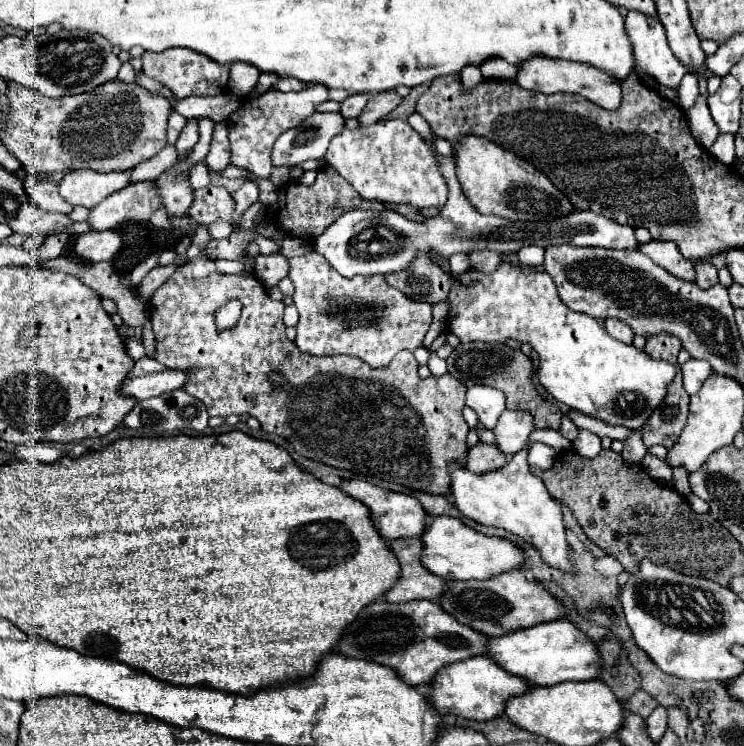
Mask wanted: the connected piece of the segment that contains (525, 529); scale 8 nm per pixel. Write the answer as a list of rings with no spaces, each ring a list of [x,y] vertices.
[[[527,448],[517,452],[509,464],[493,472],[475,474],[475,472],[469,472],[467,466],[459,462],[449,462],[447,472],[451,478],[451,502],[463,516],[479,524],[505,528],[517,536],[523,536],[541,552],[541,558],[547,564],[561,570],[571,570],[571,564],[567,558],[569,544],[565,538],[561,504],[557,504],[549,496],[543,482],[539,478],[533,478],[533,474],[529,472]]]

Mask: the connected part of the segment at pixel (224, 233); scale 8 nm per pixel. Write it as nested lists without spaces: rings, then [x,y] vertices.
[[[217,220],[209,225],[209,235],[211,240],[222,240],[228,238],[233,232],[232,223],[225,222],[225,220]]]

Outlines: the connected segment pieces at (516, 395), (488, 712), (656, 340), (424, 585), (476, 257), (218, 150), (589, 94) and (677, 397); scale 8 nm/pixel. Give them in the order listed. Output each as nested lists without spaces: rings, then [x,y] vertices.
[[[481,342],[459,344],[447,358],[447,368],[449,368],[449,374],[455,376],[457,380],[461,380],[465,386],[483,384],[483,386],[493,386],[493,388],[501,390],[507,396],[507,408],[531,412],[537,428],[559,430],[563,412],[553,402],[545,400],[537,392],[537,388],[533,384],[533,378],[535,378],[533,360],[529,356],[525,356],[521,350],[513,350],[505,344],[481,344]]]
[[[475,656],[443,668],[431,686],[429,700],[443,716],[461,716],[475,722],[489,722],[503,716],[505,704],[513,696],[523,696],[531,688],[525,678],[503,672],[503,668],[489,656]]]
[[[665,332],[649,336],[645,344],[645,352],[652,358],[665,360],[677,366],[677,354],[681,350],[681,342],[675,336],[669,336]]]
[[[421,538],[395,540],[389,544],[389,548],[401,562],[401,578],[385,594],[385,600],[393,604],[413,600],[439,600],[441,592],[445,592],[445,580],[435,574],[429,574],[427,568],[421,566]]]
[[[481,250],[481,252],[471,252],[469,260],[471,268],[479,268],[479,272],[495,272],[497,266],[501,264],[501,254],[491,250]]]
[[[215,124],[213,130],[213,140],[211,140],[211,150],[205,158],[205,164],[209,166],[211,172],[221,174],[229,164],[231,164],[231,152],[229,152],[229,136],[227,136],[227,126],[225,124]]]
[[[531,56],[529,60],[525,60],[525,64],[521,64],[521,68],[517,68],[515,82],[525,90],[541,92],[541,94],[555,94],[555,92],[581,94],[583,98],[587,98],[607,110],[615,110],[621,104],[619,80],[589,64],[573,64],[573,62],[565,62],[565,60],[549,60],[545,56]]]
[[[677,374],[675,380],[669,384],[667,398],[659,408],[655,408],[655,412],[641,430],[645,446],[649,448],[661,444],[667,450],[673,448],[673,444],[681,436],[681,430],[685,428],[687,408],[689,408],[689,394],[683,390],[681,374]]]

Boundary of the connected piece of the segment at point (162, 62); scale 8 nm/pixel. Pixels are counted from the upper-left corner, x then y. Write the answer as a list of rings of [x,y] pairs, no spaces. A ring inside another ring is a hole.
[[[171,48],[159,54],[145,52],[141,60],[143,60],[143,74],[167,86],[179,100],[187,96],[215,96],[215,94],[227,92],[229,64],[217,64],[207,56],[201,56],[199,52],[193,52],[189,48]]]

